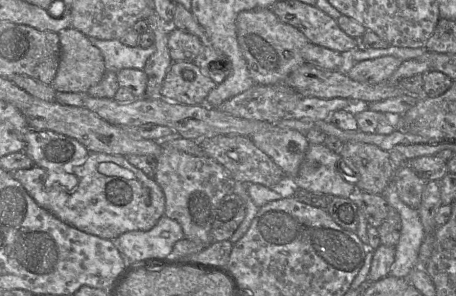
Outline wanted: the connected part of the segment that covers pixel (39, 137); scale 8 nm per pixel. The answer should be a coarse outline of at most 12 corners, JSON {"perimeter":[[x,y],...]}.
{"perimeter":[[28,129],[25,152],[44,169],[69,169],[89,155],[74,138]]}

